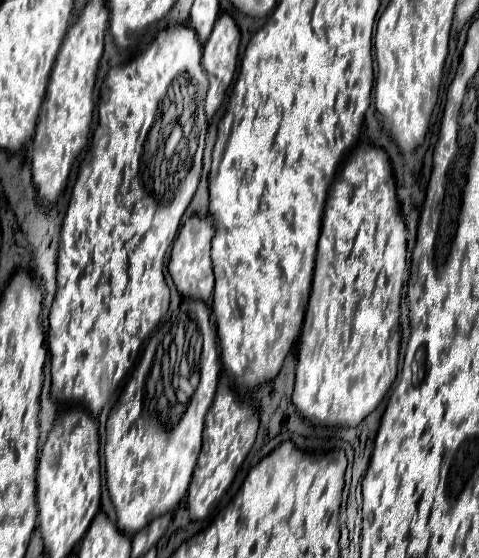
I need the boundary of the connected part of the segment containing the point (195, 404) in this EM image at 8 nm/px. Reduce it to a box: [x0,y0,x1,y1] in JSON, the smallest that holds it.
[105,302,219,536]

